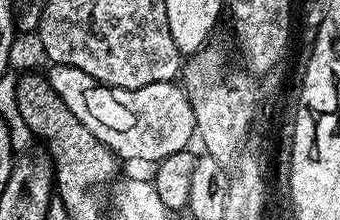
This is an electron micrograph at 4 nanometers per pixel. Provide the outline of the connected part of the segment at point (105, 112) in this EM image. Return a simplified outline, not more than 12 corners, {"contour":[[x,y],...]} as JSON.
{"contour":[[74,66],[45,80],[120,160],[186,150],[196,117],[169,80],[127,90]]}

